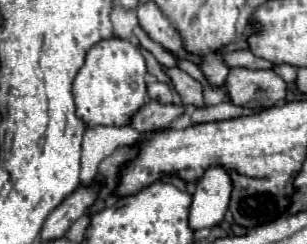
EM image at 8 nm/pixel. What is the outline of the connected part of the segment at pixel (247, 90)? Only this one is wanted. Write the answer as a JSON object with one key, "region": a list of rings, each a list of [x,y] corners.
{"region":[[[233,68],[225,84],[231,102],[255,110],[275,106],[285,98],[287,84],[273,70],[245,70]]]}

